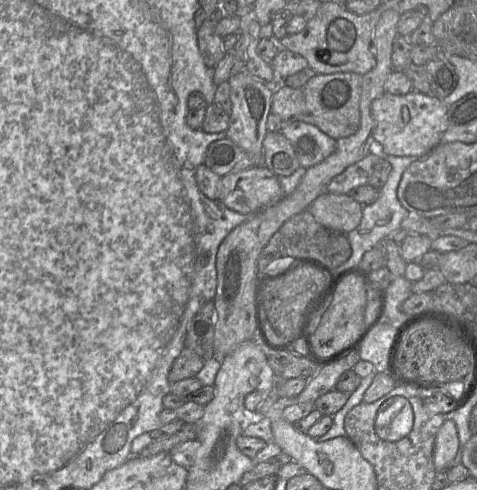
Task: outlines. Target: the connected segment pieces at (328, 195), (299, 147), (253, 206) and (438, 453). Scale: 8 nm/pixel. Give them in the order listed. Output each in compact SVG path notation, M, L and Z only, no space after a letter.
M324 191L307 210L324 227L347 234L359 226L362 209L363 205L349 194Z
M299 119L287 122L281 132L292 144L300 166L304 168L323 161L335 149L335 139Z
M263 164L229 173L218 185L218 200L241 214L262 211L284 196L279 176Z
M446 419L436 435L434 443L434 467L436 472L446 471L461 463L461 446L456 424Z

